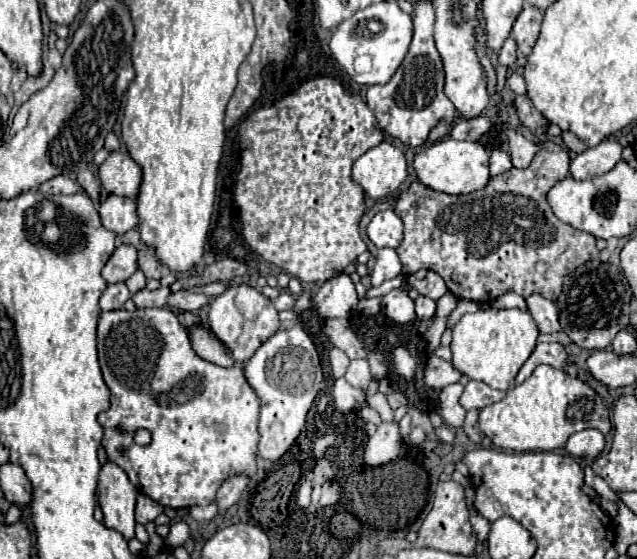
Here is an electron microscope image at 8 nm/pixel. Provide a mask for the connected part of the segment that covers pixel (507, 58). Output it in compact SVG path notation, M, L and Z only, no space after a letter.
M512 36L504 42L504 46L502 46L500 54L498 54L498 60L504 66L512 66L516 62L516 40Z

